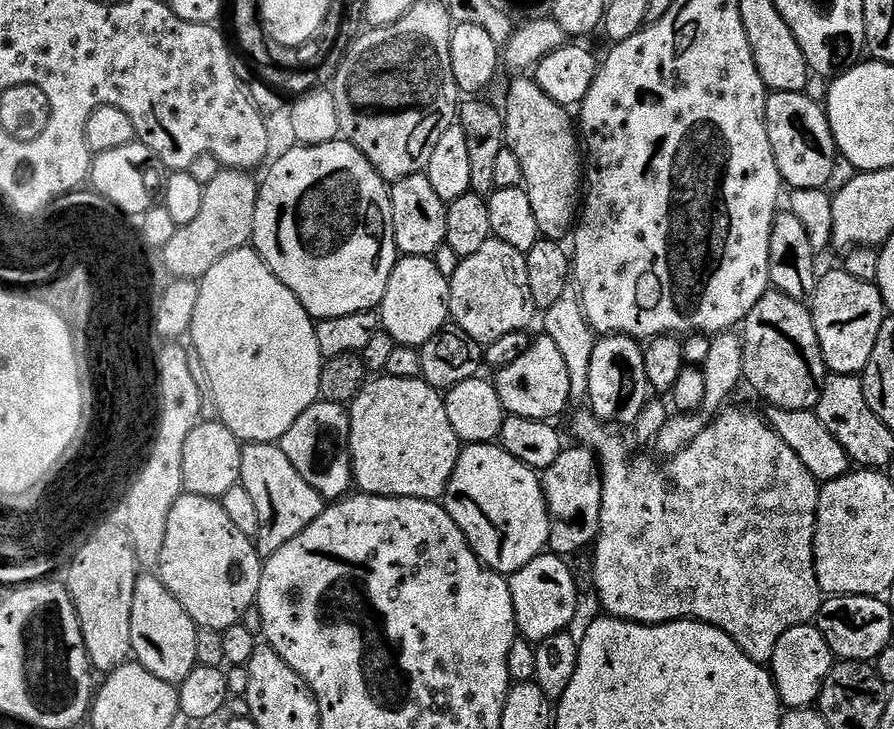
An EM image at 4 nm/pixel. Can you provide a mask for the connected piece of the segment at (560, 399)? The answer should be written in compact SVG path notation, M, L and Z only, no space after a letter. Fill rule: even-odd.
M540 334L529 343L526 354L522 358L510 362L510 366L499 369L495 373L494 383L498 390L498 398L502 402L505 413L534 418L535 420L555 421L573 399L570 390L570 373L566 370L566 361L558 351L554 338Z

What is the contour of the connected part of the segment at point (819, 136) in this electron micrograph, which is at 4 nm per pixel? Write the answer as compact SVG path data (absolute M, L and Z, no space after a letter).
M807 91L774 92L766 102L766 134L770 134L770 150L774 150L780 179L789 189L827 189L838 155L825 105L811 100L808 95Z

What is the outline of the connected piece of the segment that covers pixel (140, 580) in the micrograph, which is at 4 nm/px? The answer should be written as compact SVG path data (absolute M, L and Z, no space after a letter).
M140 574L136 577L134 586L134 610L130 613L130 638L132 639L132 656L135 663L140 664L154 678L162 678L167 684L180 685L198 666L196 655L198 654L198 625L186 614L182 602L170 594L170 590L163 584L156 574Z

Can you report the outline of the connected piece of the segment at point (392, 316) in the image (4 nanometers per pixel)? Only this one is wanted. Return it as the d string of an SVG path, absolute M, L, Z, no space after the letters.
M400 256L390 274L390 282L386 282L386 294L378 309L383 331L388 332L390 338L396 340L397 345L418 349L426 342L430 342L430 338L434 338L434 334L445 331L450 320L448 315L448 282L449 277L444 276L429 257Z

